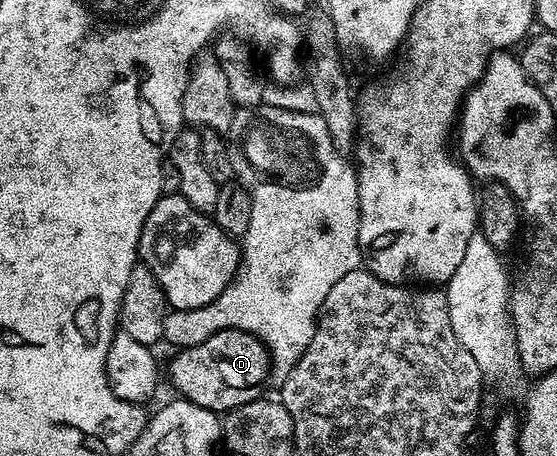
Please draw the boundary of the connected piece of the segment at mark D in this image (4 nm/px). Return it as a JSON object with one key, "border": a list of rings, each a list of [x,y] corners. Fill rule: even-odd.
{"border":[[[221,330],[208,336],[204,344],[179,349],[175,354],[170,362],[171,384],[185,401],[215,412],[229,412],[259,397],[258,389],[271,373],[266,345],[243,330]]]}

